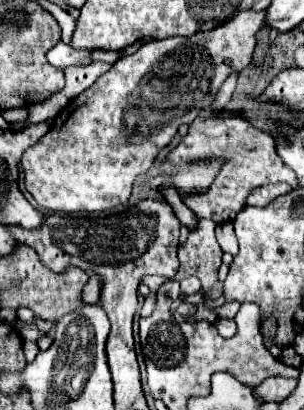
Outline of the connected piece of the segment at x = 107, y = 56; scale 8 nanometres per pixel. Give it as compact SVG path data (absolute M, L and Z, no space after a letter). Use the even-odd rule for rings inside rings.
M92 50L91 62L95 60L101 60L110 64L114 64L121 56L120 52L116 51L105 51L105 50Z

